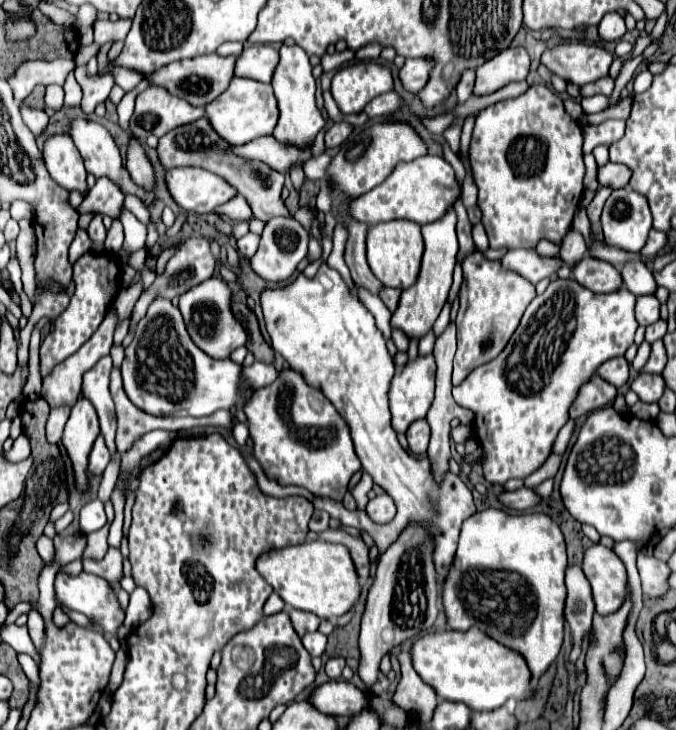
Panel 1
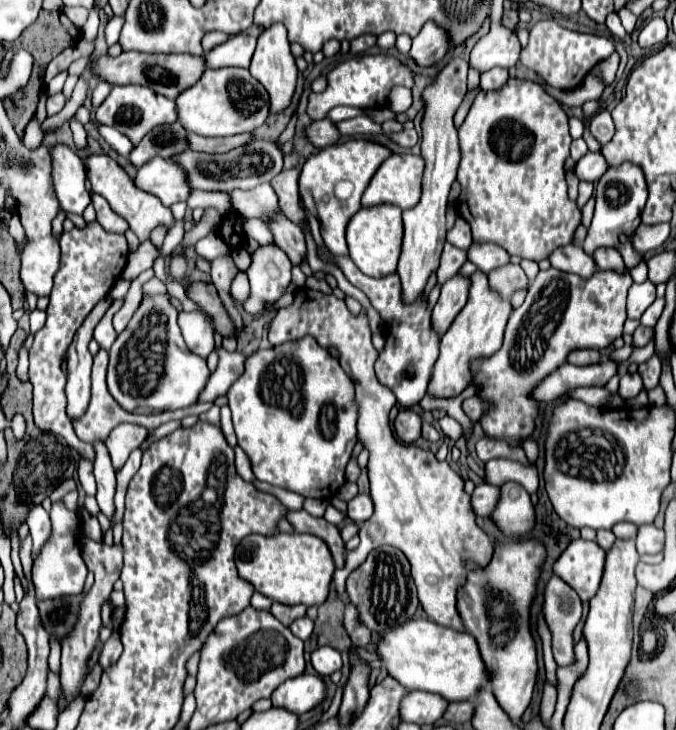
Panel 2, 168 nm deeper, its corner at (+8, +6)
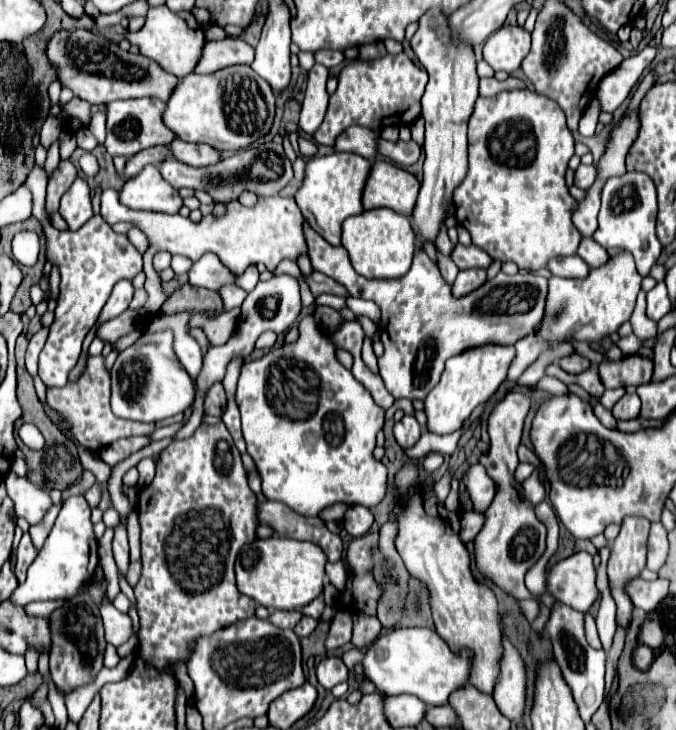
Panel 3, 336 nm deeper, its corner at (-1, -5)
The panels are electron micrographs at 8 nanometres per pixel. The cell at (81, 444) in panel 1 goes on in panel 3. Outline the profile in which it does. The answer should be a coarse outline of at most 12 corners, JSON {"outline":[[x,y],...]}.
{"outline":[[130,281],[118,283],[98,317],[102,323],[122,315],[132,301]]}

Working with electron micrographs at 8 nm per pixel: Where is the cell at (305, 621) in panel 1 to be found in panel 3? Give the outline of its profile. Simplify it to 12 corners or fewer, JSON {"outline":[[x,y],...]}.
{"outline":[[272,611],[268,621],[294,629],[304,615],[300,611]]}

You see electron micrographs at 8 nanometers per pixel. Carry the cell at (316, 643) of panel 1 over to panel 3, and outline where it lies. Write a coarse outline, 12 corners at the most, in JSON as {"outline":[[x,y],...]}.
{"outline":[[312,617],[304,619],[294,627],[298,637],[310,637],[318,625]]}

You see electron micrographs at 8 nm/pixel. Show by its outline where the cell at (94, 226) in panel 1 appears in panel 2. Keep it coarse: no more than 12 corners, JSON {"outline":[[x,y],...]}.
{"outline":[[65,144],[53,152],[53,184],[61,210],[83,214],[85,166]]}

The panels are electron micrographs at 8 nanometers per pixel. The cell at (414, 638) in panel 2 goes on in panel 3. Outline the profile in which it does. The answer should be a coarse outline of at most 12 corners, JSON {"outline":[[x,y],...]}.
{"outline":[[432,629],[380,635],[362,661],[386,695],[448,705],[474,653]]}

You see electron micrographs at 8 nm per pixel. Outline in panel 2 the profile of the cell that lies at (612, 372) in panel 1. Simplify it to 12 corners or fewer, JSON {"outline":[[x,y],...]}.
{"outline":[[593,348],[571,350],[569,364],[585,366],[601,360],[601,354]]}

